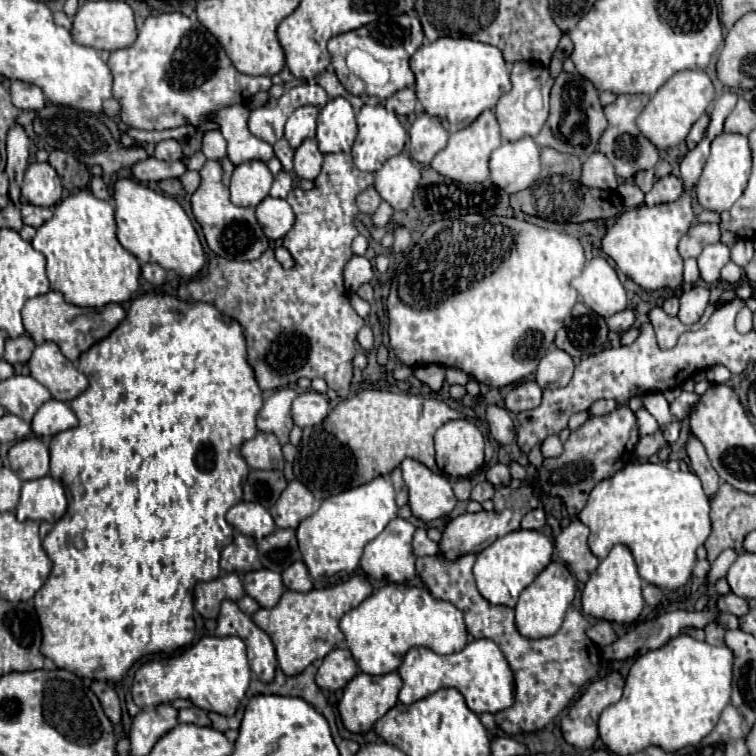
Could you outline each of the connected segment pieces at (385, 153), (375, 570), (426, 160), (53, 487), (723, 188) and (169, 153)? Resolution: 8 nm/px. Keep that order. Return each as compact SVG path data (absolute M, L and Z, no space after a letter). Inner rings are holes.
M364 106L358 112L356 122L358 122L358 136L352 146L352 156L354 156L356 168L360 168L362 172L378 172L388 158L392 158L404 150L406 130L400 124L400 120L396 118L396 114L388 112L384 106Z
M394 518L382 534L370 540L364 548L360 560L362 570L376 578L388 582L406 582L416 576L414 554L412 554L412 536L414 524L404 518Z
M420 114L410 128L410 156L420 164L430 164L432 158L446 146L448 132L434 116Z
M44 476L38 480L28 480L22 484L22 496L16 508L18 520L36 520L36 522L58 522L68 508L66 492L58 480Z
M722 132L712 142L712 152L704 164L702 176L696 184L696 196L702 208L714 210L714 212L726 212L732 208L732 204L742 196L752 168L752 156L750 156L750 142L746 136L740 134L726 134Z
M162 140L156 144L154 158L158 158L158 160L180 160L182 158L182 146L176 140Z

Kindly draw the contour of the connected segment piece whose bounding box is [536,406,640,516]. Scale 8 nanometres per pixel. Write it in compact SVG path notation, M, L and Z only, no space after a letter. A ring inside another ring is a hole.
M618 406L608 416L592 416L582 428L568 436L568 440L564 442L564 452L560 456L544 460L544 466L538 470L536 486L548 494L560 496L568 506L568 514L576 516L586 506L592 488L600 480L614 476L630 462L638 438L636 416L628 406Z

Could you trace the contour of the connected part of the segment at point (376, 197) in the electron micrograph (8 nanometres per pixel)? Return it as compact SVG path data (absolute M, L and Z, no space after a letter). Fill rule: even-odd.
M368 188L368 190L360 192L360 196L356 198L356 204L358 204L360 212L362 212L362 214L368 214L368 216L372 216L372 214L378 210L380 202L382 202L382 200L380 200L380 194L378 194L374 188Z

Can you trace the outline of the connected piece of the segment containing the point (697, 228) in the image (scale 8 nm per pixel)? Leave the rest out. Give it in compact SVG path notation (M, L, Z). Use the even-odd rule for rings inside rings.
M694 224L680 240L678 252L686 258L698 258L702 248L708 244L720 242L720 226L718 224Z

